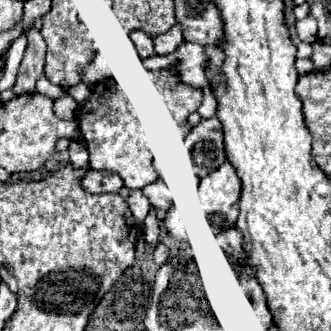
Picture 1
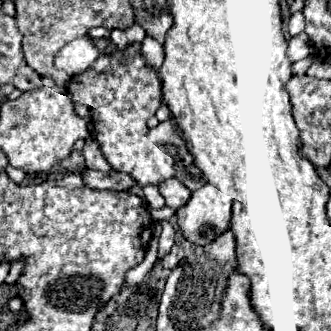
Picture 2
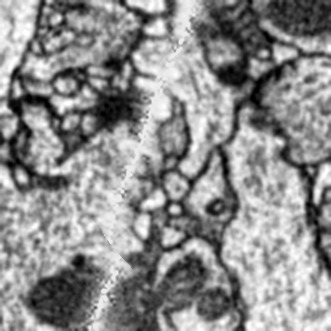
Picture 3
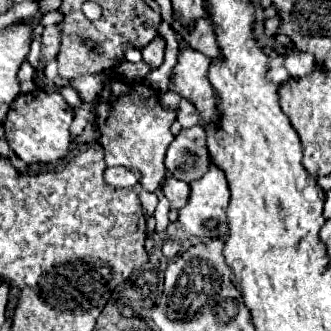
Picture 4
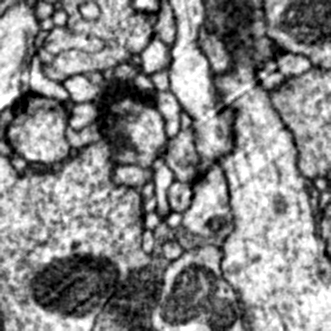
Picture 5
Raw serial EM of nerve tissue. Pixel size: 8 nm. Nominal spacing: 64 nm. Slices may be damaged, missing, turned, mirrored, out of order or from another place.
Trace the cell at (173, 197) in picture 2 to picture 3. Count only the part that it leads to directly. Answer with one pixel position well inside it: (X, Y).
(177, 187)

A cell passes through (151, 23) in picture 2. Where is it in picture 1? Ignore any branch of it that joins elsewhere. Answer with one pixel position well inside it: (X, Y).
(203, 26)

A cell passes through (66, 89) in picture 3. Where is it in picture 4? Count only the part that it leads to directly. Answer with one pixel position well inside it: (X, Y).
(88, 89)

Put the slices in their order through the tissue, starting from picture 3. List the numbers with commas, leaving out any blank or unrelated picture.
3, 5, 4, 1, 2

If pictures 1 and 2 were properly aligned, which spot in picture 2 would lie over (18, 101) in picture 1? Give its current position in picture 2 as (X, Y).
(30, 98)

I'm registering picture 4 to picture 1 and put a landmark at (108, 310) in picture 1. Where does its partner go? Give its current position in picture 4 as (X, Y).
(117, 305)

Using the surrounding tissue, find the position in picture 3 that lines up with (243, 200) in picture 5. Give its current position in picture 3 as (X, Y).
(239, 186)

